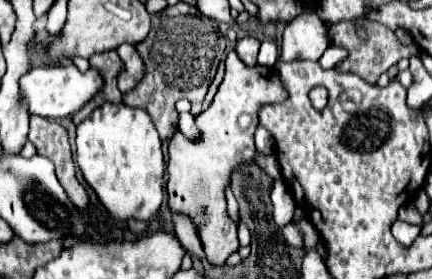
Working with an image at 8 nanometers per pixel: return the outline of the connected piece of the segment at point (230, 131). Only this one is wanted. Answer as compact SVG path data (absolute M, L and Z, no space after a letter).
M234 51L228 53L226 59L226 75L218 93L208 109L196 115L196 125L200 129L200 137L196 141L186 139L180 131L170 139L170 163L168 163L168 207L172 215L186 215L196 225L202 249L210 263L224 263L238 247L236 225L230 221L226 213L226 197L224 187L230 183L230 173L242 163L254 163L256 147L254 147L254 131L258 127L258 109L268 103L282 103L288 99L282 83L278 83L278 73L270 67L248 67L244 65Z

